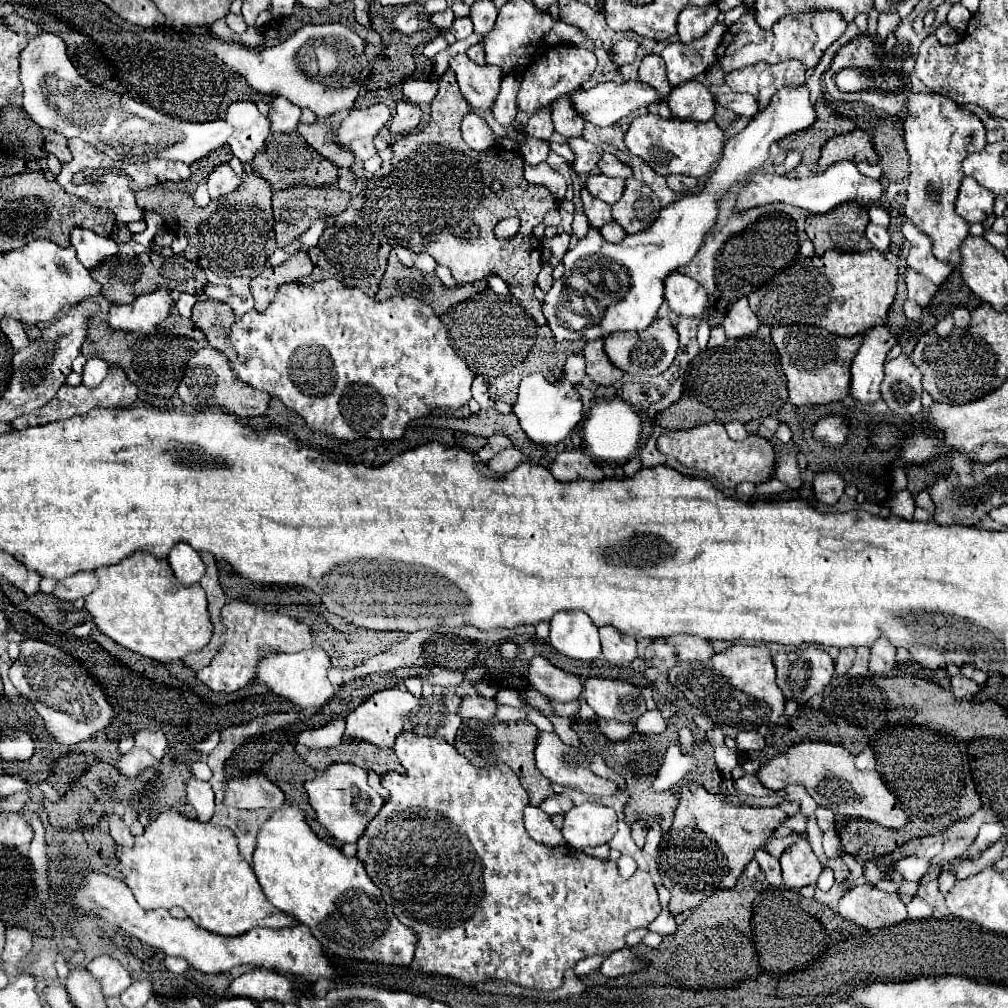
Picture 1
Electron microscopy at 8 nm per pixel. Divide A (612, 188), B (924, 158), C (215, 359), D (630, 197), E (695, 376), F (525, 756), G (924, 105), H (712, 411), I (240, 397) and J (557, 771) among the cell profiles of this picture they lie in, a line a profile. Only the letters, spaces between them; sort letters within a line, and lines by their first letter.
A
B G
C I
D
E H
F
J

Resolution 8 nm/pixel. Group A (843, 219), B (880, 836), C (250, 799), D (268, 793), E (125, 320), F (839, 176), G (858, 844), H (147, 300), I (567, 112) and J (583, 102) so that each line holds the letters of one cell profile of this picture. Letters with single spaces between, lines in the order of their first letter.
A
B G
C D
E H
F
I
J

